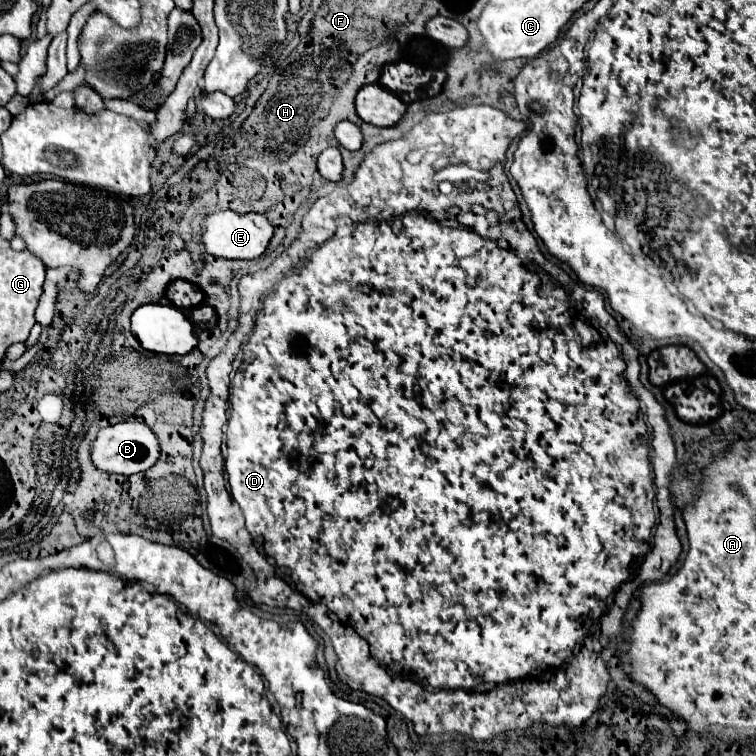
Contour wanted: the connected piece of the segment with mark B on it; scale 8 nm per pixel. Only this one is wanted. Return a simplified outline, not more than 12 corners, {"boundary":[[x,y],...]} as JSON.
{"boundary":[[119,422],[97,434],[99,470],[123,476],[149,470],[161,448],[143,422]]}

